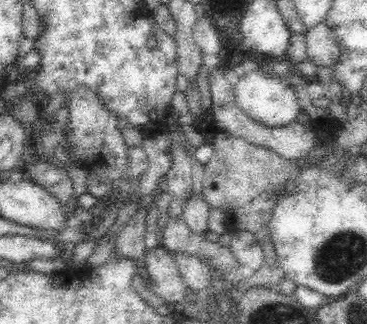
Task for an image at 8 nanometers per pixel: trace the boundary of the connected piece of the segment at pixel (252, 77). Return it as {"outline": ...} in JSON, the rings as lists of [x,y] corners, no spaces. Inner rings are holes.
{"outline":[[[259,68],[244,74],[239,81],[233,85],[235,90],[235,101],[239,108],[259,124],[267,127],[279,127],[294,121],[297,114],[302,111],[297,102],[295,88],[289,84],[287,78],[269,74]]]}

